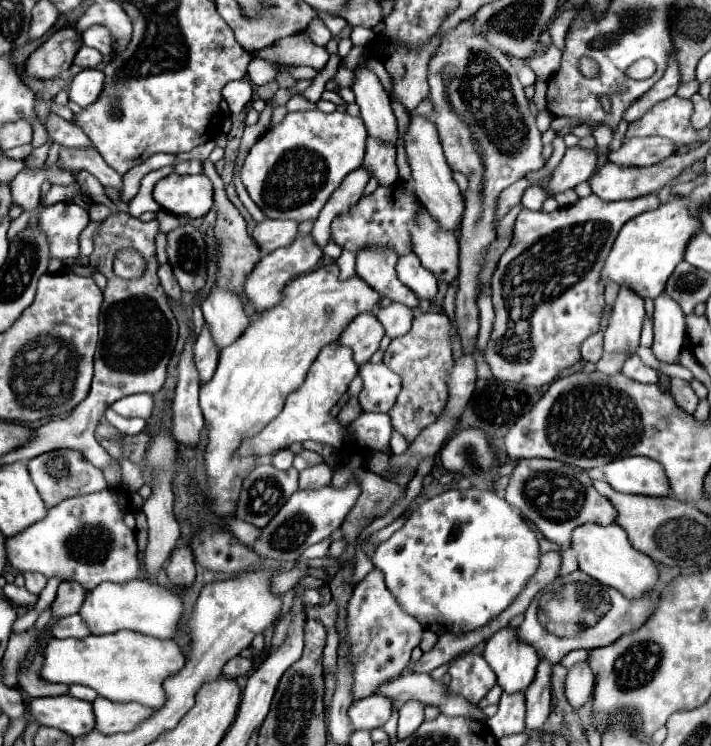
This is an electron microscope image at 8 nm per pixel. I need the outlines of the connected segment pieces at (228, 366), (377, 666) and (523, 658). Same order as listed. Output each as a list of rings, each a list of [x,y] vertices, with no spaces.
[[[330,263],[312,273],[300,275],[298,279],[288,283],[288,289],[284,291],[284,299],[276,307],[260,313],[252,321],[252,327],[248,327],[236,343],[224,347],[220,351],[220,363],[218,363],[214,377],[202,385],[200,407],[204,411],[204,419],[208,421],[208,445],[204,449],[204,467],[206,467],[206,477],[208,477],[208,485],[210,485],[208,501],[216,515],[234,515],[242,479],[248,473],[248,469],[254,467],[252,457],[248,457],[248,459],[232,457],[234,451],[240,447],[242,439],[248,439],[250,435],[260,433],[282,411],[286,397],[296,387],[300,387],[300,383],[304,383],[306,373],[308,373],[310,365],[314,363],[314,359],[318,357],[322,347],[334,343],[340,337],[340,333],[344,331],[344,327],[356,315],[374,311],[380,305],[382,295],[378,291],[372,291],[372,287],[368,287],[368,283],[364,283],[364,279],[354,275],[346,281],[340,281],[338,275],[340,275],[338,265]]]
[[[372,569],[354,589],[348,603],[348,643],[354,665],[354,697],[362,699],[374,693],[374,689],[402,673],[410,661],[412,649],[420,643],[424,629],[412,615],[400,611],[396,599],[384,583],[384,573]]]
[[[504,627],[486,641],[484,659],[494,669],[498,685],[506,693],[526,691],[536,675],[538,653],[532,645],[520,641],[514,627]]]

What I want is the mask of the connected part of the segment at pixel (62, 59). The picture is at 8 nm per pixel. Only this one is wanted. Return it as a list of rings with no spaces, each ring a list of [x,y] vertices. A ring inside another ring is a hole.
[[[74,27],[58,29],[26,61],[26,73],[38,79],[58,77],[72,65],[76,51],[82,47],[82,35]]]

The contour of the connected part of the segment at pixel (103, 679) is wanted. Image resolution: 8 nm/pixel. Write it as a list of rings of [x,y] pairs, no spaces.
[[[118,631],[112,635],[90,635],[86,639],[50,639],[44,649],[44,655],[46,659],[44,659],[42,675],[52,683],[66,683],[66,685],[80,683],[80,685],[92,687],[100,697],[106,697],[110,701],[122,701],[122,703],[136,701],[152,709],[160,709],[166,703],[166,693],[162,687],[164,679],[180,671],[180,667],[184,667],[186,663],[182,649],[172,639],[160,641],[156,637],[140,635],[136,631]]]

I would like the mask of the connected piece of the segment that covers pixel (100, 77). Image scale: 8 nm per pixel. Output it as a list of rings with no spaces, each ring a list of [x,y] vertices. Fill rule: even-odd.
[[[82,69],[74,75],[70,85],[70,99],[76,101],[80,107],[88,107],[94,103],[104,87],[104,73],[98,69]]]

